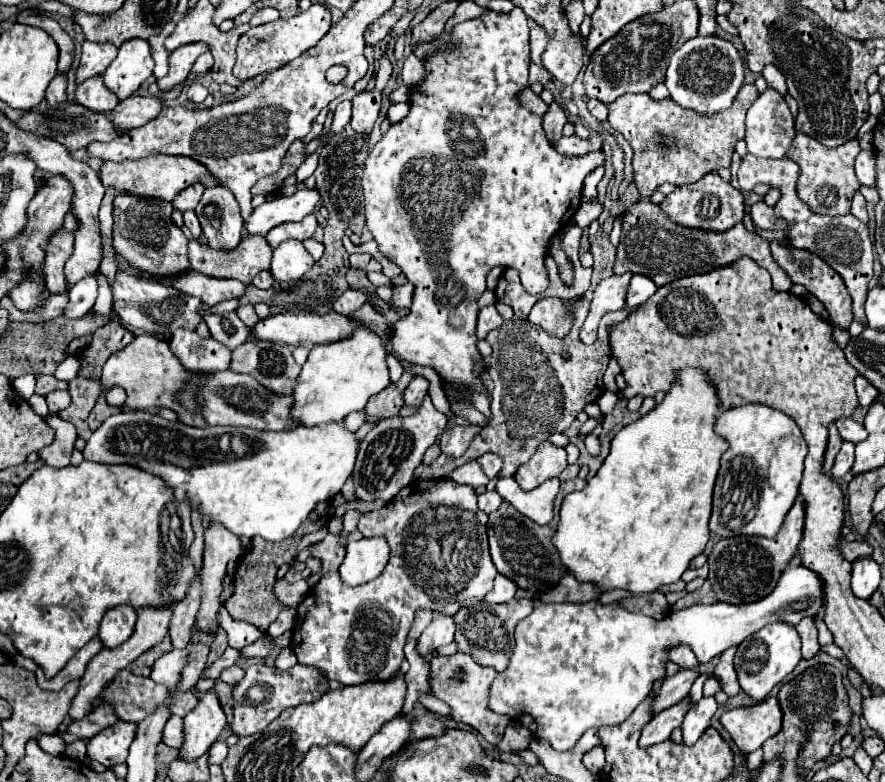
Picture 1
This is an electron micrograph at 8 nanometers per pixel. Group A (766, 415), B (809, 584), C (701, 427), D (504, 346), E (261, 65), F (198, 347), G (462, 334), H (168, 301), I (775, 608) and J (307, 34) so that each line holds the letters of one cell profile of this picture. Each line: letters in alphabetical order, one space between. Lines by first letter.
A
B I
C
D
E J
F
G
H

